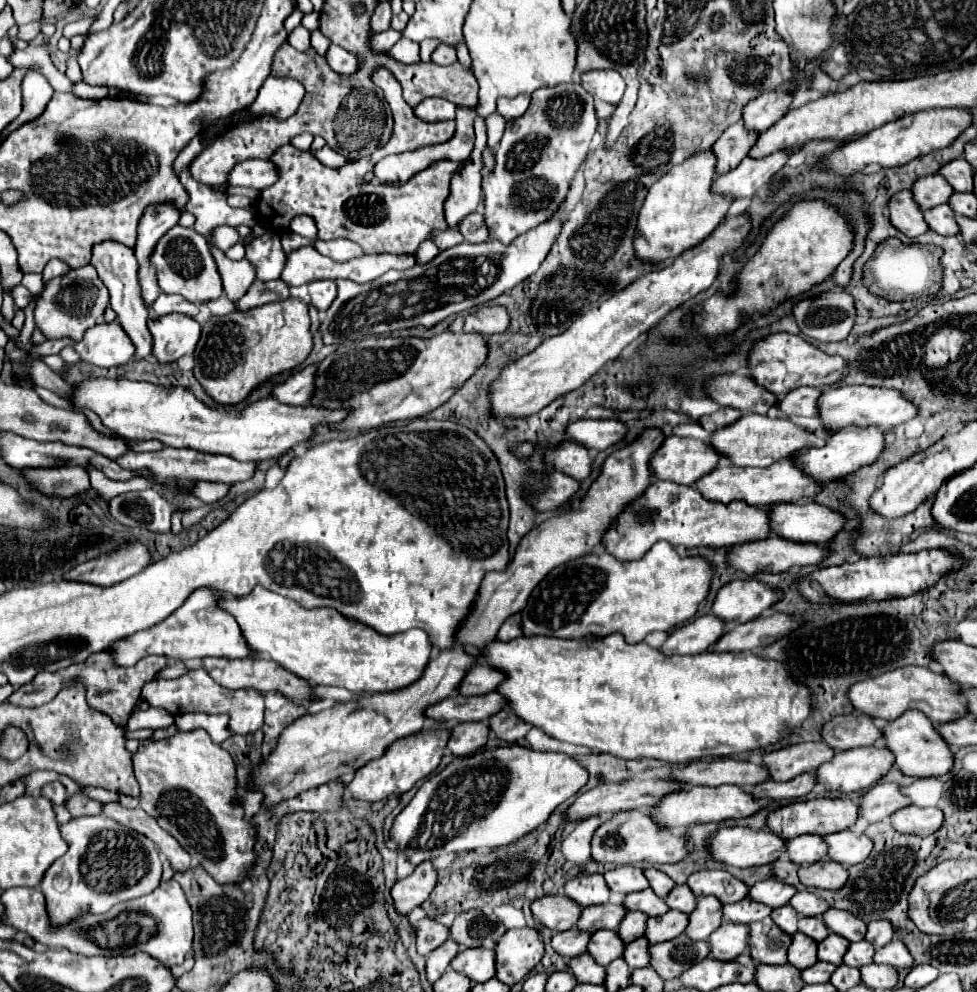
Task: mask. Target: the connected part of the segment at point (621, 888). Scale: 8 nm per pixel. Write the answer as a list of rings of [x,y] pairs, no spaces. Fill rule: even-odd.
[[[618,866],[610,872],[606,872],[604,878],[606,878],[608,888],[612,892],[618,892],[618,894],[638,892],[638,890],[644,890],[648,886],[644,872],[640,868],[634,868],[634,866]]]

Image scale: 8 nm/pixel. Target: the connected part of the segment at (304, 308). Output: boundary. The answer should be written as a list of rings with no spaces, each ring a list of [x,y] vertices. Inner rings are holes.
[[[290,296],[288,300],[270,302],[248,312],[212,316],[204,322],[202,336],[194,352],[194,376],[216,402],[238,404],[260,382],[300,366],[312,346],[308,304]]]

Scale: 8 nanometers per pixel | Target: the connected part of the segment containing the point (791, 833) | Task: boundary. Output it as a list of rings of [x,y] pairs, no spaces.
[[[820,798],[820,800],[800,800],[800,802],[792,802],[786,806],[780,806],[776,810],[772,810],[766,818],[766,826],[770,832],[774,832],[776,836],[790,840],[802,834],[818,834],[818,836],[826,836],[832,832],[840,832],[850,828],[854,822],[858,820],[858,806],[852,800],[846,798]]]

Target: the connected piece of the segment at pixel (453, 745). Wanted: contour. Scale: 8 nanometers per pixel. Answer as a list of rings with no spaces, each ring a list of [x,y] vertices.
[[[462,722],[450,728],[448,750],[456,756],[472,756],[488,742],[486,722]]]

